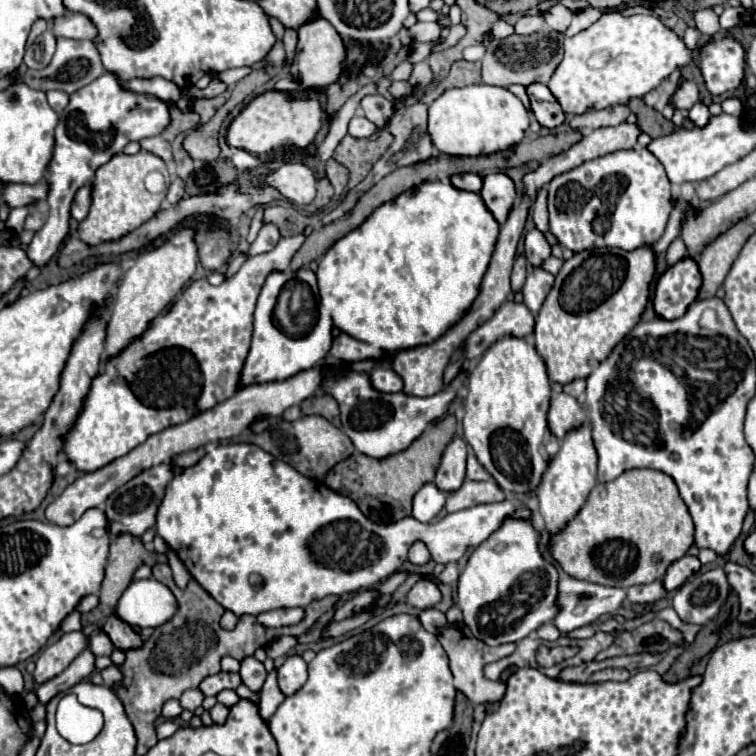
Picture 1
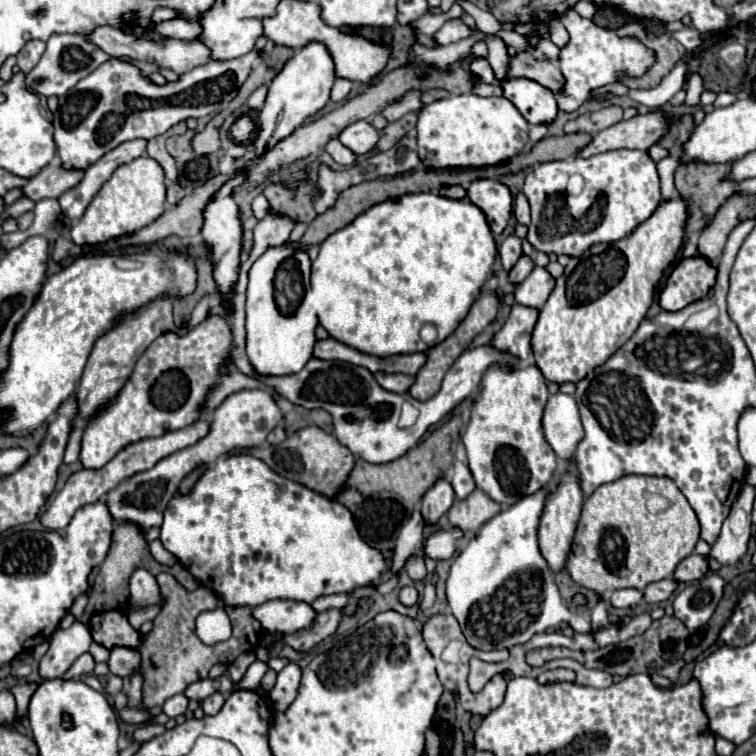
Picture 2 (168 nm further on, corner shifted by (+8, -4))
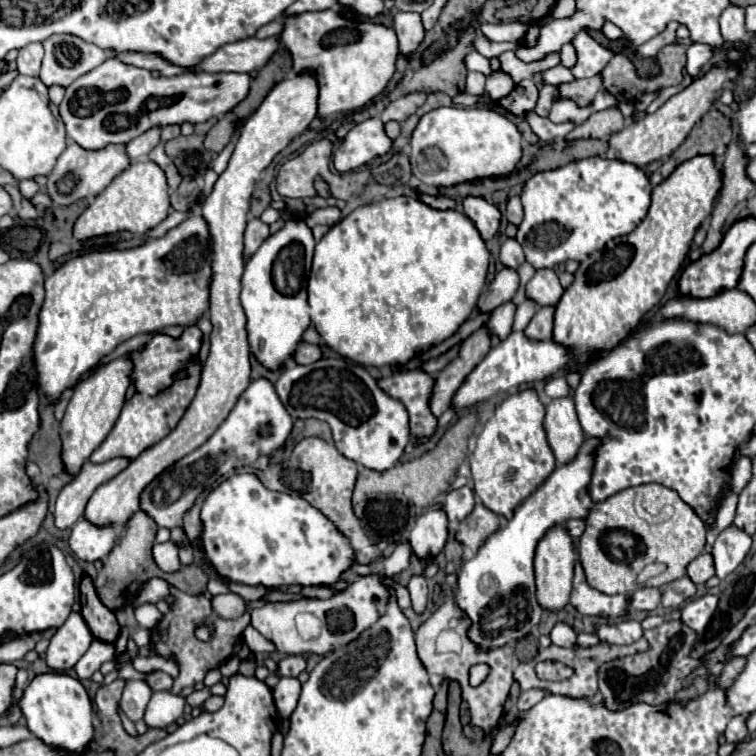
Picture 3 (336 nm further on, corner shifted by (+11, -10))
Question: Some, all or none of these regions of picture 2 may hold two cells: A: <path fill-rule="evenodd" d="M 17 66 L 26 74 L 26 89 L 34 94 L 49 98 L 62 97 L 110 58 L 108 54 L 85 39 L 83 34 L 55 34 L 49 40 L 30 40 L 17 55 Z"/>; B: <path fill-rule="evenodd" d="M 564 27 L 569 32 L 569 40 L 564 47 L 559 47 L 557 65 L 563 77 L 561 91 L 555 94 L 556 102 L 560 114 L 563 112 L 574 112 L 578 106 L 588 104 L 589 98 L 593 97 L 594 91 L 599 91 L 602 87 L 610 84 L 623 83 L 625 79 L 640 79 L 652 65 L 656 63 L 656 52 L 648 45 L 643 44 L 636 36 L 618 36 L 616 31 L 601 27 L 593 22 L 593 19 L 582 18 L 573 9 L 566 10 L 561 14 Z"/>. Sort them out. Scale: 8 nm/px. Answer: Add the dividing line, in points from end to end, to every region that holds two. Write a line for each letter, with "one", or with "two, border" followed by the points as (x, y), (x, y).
A: two, border (47, 41), (45, 49), (37, 62), (25, 73)
B: one

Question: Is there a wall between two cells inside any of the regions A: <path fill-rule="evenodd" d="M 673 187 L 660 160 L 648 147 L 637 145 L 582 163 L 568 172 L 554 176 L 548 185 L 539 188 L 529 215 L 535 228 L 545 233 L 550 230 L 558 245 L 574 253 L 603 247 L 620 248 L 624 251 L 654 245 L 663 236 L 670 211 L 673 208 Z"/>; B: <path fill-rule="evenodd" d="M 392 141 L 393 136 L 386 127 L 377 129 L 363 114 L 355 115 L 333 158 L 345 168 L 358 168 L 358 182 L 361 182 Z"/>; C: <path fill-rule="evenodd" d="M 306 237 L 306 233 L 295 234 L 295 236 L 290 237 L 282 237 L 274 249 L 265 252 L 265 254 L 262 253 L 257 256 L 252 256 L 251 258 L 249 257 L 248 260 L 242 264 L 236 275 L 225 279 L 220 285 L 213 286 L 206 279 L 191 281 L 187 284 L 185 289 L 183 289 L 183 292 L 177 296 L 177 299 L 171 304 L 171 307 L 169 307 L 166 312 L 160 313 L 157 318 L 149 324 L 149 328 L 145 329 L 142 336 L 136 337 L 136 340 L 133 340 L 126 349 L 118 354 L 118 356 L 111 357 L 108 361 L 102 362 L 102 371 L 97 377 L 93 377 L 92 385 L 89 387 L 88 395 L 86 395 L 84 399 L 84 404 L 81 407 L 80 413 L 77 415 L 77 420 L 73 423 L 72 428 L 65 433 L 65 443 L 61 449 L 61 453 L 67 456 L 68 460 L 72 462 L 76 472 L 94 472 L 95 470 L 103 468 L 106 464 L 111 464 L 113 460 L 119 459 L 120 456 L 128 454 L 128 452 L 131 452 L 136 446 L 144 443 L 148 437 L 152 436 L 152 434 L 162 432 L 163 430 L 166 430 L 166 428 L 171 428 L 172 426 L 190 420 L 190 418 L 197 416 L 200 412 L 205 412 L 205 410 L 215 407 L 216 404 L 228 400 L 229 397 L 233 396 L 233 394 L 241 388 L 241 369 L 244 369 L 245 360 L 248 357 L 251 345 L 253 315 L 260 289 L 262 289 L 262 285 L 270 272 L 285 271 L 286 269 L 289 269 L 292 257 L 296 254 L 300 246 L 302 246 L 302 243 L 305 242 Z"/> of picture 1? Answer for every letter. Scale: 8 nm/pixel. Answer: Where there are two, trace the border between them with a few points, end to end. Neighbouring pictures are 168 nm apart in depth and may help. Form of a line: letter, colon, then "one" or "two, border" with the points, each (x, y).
A: two, border (546, 186), (547, 208), (549, 229)
B: two, border (377, 129), (368, 137), (359, 138), (347, 134)
C: one

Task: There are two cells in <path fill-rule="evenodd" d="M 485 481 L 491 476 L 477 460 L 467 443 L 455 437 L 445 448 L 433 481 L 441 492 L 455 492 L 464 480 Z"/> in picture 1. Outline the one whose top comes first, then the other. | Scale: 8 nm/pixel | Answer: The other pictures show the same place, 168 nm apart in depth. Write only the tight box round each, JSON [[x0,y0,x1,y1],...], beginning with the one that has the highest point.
[[433,437,468,492],[466,448,491,481]]

